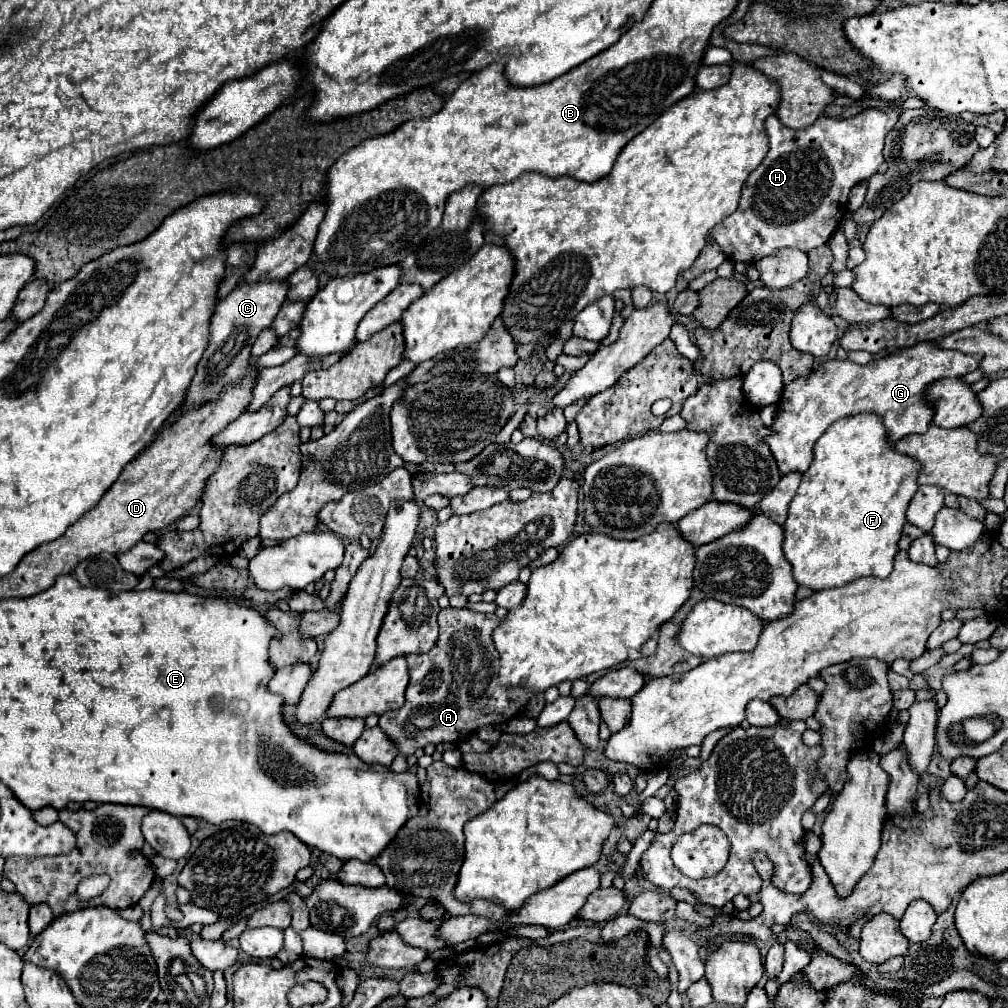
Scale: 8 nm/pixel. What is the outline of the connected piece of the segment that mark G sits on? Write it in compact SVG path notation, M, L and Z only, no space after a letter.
M934 343L912 345L900 353L872 359L866 365L856 365L850 359L830 359L820 365L820 371L816 369L812 375L794 379L784 387L772 435L768 435L764 443L768 443L780 467L780 475L788 475L794 471L804 473L808 469L812 463L812 447L828 425L856 413L874 413L882 417L890 443L912 433L924 433L932 421L932 409L924 401L924 389L936 379L962 377L974 371L980 359L980 355L946 351Z

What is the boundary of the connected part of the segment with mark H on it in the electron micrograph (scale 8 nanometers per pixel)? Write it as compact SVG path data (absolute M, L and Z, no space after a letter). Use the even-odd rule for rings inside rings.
M866 109L850 119L832 119L822 115L810 127L790 129L782 125L776 115L770 115L764 123L770 143L768 153L764 161L748 175L754 177L756 183L746 183L742 187L738 209L712 229L712 237L724 255L734 263L744 261L752 265L784 247L796 247L808 253L810 249L824 245L848 213L850 189L860 181L868 181L884 163L884 137L890 133L896 121L898 113L894 111Z

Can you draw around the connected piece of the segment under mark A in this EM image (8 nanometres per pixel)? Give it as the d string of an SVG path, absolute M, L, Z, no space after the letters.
M442 609L438 613L440 635L426 655L408 655L410 683L402 709L380 715L380 729L396 743L398 755L414 755L426 745L458 743L476 729L502 725L512 719L530 693L520 687L498 685L498 653L492 643L492 631L500 625L494 613L476 613L464 609Z

